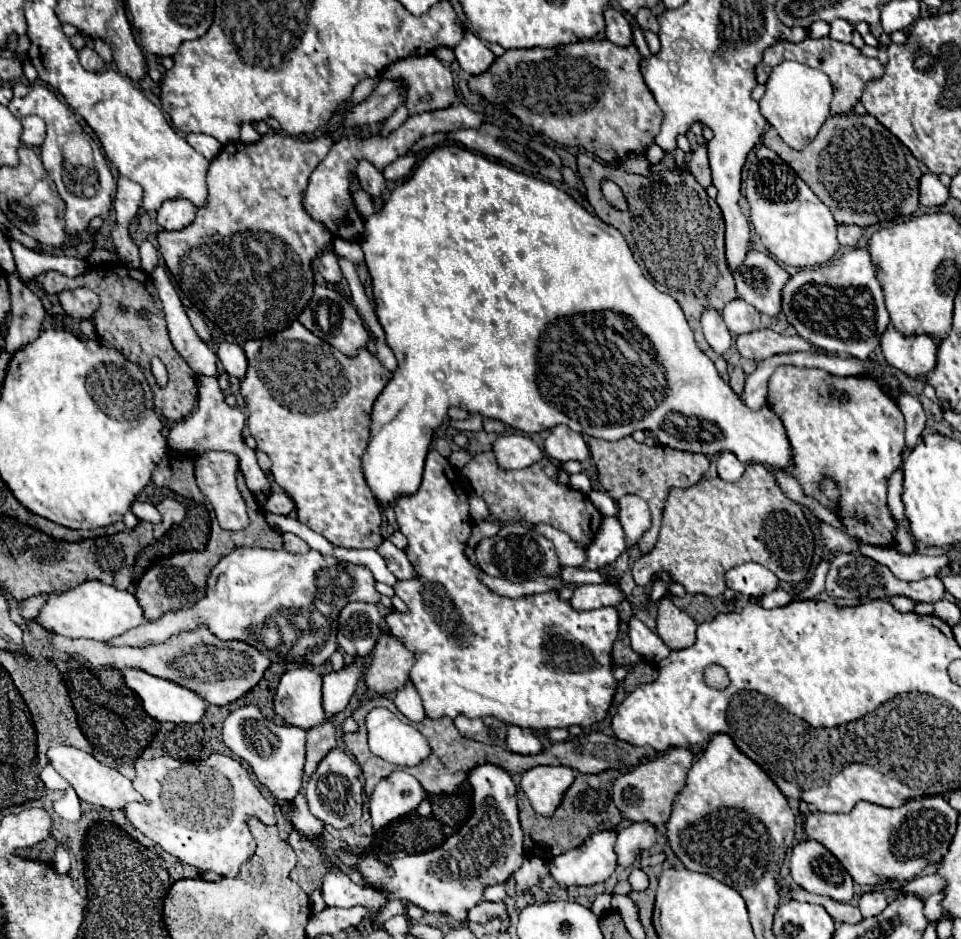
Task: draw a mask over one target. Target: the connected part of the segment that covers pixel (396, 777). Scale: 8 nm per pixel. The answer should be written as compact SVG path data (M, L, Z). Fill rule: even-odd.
M393 772L389 778L383 778L371 796L371 818L373 830L383 832L393 820L409 814L425 798L421 784L407 772Z

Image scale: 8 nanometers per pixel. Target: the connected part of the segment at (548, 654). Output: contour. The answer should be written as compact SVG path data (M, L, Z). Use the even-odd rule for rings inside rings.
M435 448L427 454L419 492L413 496L401 496L395 504L395 514L401 534L409 540L407 558L417 568L419 576L395 584L397 596L409 606L409 614L391 612L385 620L391 634L417 656L417 662L411 668L411 682L421 694L423 708L429 718L455 718L459 714L469 718L495 716L505 724L531 730L569 728L573 724L589 728L605 718L617 688L611 674L611 648L619 626L615 608L577 612L569 606L569 602L561 602L555 590L511 600L485 588L477 580L477 568L465 558L465 546L471 534L471 516L463 480L449 460Z

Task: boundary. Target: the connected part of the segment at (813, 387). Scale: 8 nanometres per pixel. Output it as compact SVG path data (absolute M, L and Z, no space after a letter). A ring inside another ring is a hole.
M779 366L769 378L767 404L779 416L793 448L789 472L801 484L805 496L815 498L841 520L841 528L819 522L825 548L831 554L839 554L857 552L859 542L895 546L897 524L887 506L887 480L903 462L905 420L897 402L869 376L837 378L817 368ZM825 390L829 394L841 390L845 400L823 400L821 394ZM825 478L831 478L839 488L835 506L821 492L819 484Z

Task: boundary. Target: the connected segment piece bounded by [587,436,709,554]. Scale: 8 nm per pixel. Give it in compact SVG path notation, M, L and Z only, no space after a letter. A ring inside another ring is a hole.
M625 436L623 440L617 440L617 442L607 442L601 438L589 438L587 444L591 450L591 458L597 466L597 482L599 482L603 492L609 492L609 496L613 500L619 500L625 494L637 494L649 504L651 528L641 536L641 540L637 544L641 554L649 554L657 542L663 502L669 494L669 488L689 488L689 486L697 484L709 468L707 456L673 450L673 448L667 448L661 444L655 448L649 448L645 444L635 442L631 436Z

